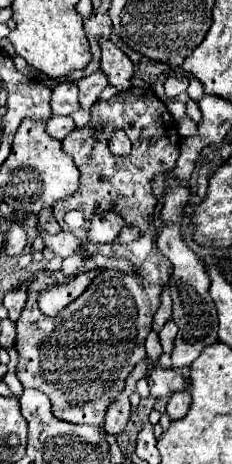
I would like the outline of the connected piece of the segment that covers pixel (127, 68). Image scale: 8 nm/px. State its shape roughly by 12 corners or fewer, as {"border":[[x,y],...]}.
{"border":[[102,38],[100,70],[119,92],[131,88],[132,62]]}

